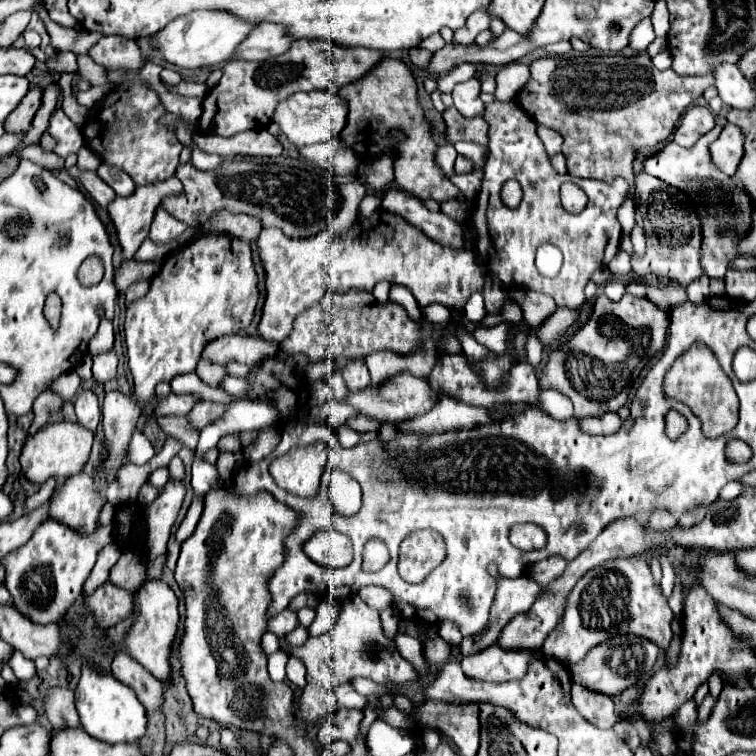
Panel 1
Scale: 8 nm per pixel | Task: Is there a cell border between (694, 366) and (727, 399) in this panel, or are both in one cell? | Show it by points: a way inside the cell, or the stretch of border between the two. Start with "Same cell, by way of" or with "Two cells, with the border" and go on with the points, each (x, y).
Same cell, by way of (707, 367)

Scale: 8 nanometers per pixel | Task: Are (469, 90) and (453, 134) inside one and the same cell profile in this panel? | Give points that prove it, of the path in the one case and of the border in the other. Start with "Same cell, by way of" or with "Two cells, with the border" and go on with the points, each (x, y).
Two cells, with the border (453, 107), (454, 109), (458, 110), (458, 113), (461, 114), (463, 118), (473, 119), (477, 116), (483, 115)

